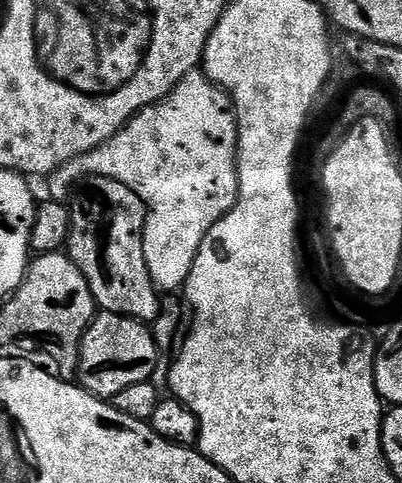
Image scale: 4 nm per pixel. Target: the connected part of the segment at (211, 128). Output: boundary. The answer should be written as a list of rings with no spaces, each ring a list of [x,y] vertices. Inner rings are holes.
[[[201,69],[188,72],[184,80],[156,104],[144,108],[116,136],[92,152],[74,158],[49,175],[49,197],[66,202],[75,185],[89,177],[111,178],[136,192],[146,206],[146,227],[142,233],[144,260],[159,291],[181,291],[192,272],[192,264],[204,244],[204,236],[238,199],[238,115],[234,101],[220,86],[214,85]]]

